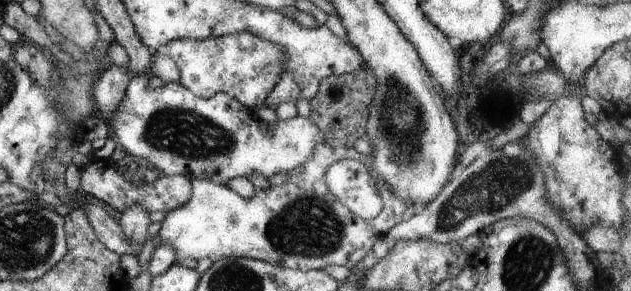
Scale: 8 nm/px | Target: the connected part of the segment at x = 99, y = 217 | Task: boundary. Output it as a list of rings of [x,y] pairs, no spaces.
[[[84,204],[82,208],[89,208],[89,210],[86,210],[86,214],[89,214],[90,224],[92,224],[98,240],[100,240],[108,250],[120,255],[138,257],[142,252],[142,248],[138,248],[136,244],[132,244],[132,242],[122,234],[119,220],[112,217],[102,206],[98,206],[98,204]]]

